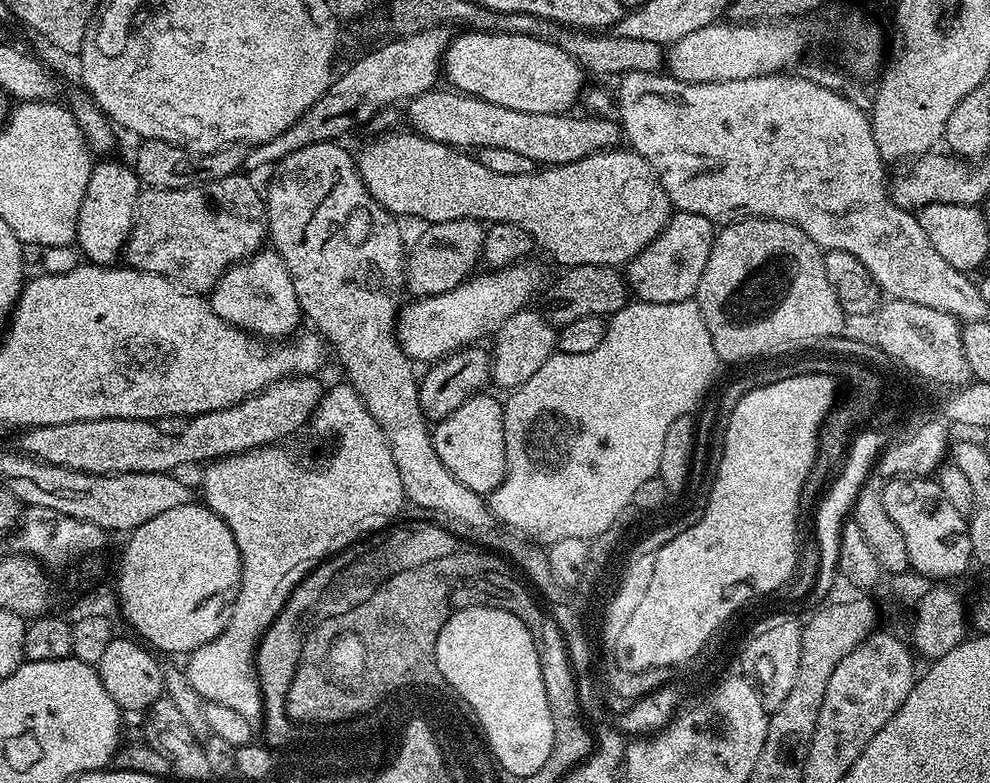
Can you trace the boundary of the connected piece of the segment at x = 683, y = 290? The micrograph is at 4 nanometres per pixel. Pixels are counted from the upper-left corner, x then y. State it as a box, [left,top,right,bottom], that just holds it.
[626,211,716,304]

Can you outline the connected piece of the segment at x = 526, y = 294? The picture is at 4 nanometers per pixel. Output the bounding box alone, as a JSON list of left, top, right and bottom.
[396,262,543,362]

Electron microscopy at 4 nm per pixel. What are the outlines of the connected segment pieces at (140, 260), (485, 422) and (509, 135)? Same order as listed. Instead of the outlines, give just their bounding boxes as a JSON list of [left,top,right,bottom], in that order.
[[122,174,266,293],[431,394,508,494],[406,86,622,166]]

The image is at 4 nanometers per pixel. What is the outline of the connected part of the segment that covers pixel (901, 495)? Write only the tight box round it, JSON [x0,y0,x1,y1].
[880,476,973,582]

